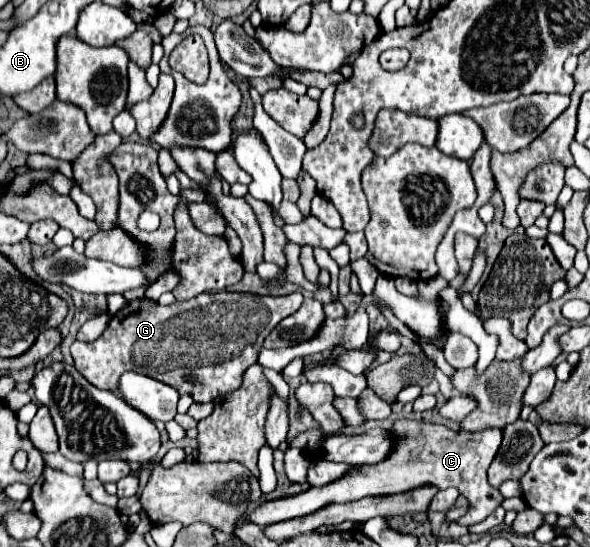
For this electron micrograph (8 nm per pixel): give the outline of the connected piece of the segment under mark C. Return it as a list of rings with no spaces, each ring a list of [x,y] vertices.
[[[397,419],[391,427],[391,437],[395,441],[391,449],[391,457],[381,461],[379,465],[357,465],[347,471],[343,477],[323,485],[323,487],[309,487],[297,495],[273,499],[261,503],[251,513],[243,515],[241,519],[257,523],[261,527],[311,515],[331,503],[351,503],[363,497],[377,497],[377,495],[393,495],[405,493],[411,489],[419,489],[423,485],[435,485],[437,489],[455,487],[459,493],[469,501],[467,513],[459,519],[459,525],[473,525],[483,521],[495,507],[501,505],[503,497],[498,489],[489,485],[487,470],[499,445],[501,445],[501,429],[483,429],[475,433],[453,431],[445,425],[435,425],[429,421],[415,421],[415,419]]]

